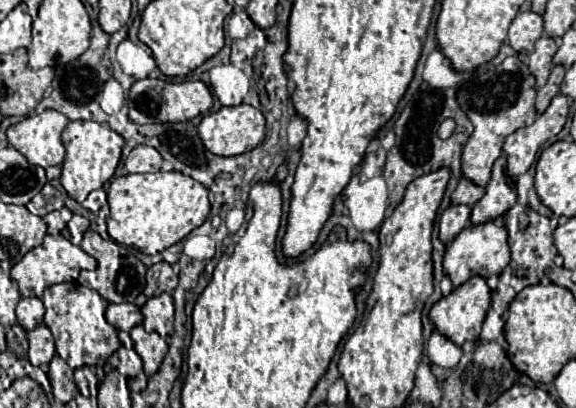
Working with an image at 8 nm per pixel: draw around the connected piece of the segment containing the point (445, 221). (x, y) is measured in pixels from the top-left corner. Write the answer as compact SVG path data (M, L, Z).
M461 204L449 206L439 220L439 240L443 244L451 242L463 228L467 228L471 224L469 216L471 216L471 208L461 206Z

